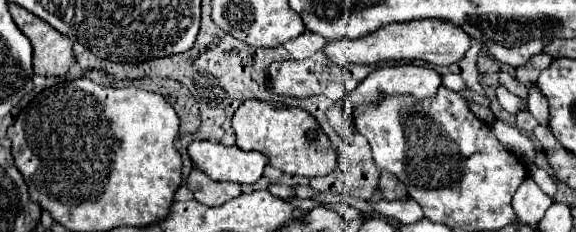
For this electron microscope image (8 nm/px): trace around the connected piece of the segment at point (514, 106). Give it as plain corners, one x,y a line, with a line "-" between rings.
497,87
497,99
499,99
501,107
505,111
509,111
511,115
515,115
521,109
521,103
523,103
519,97
515,97
513,93
509,93
505,87

